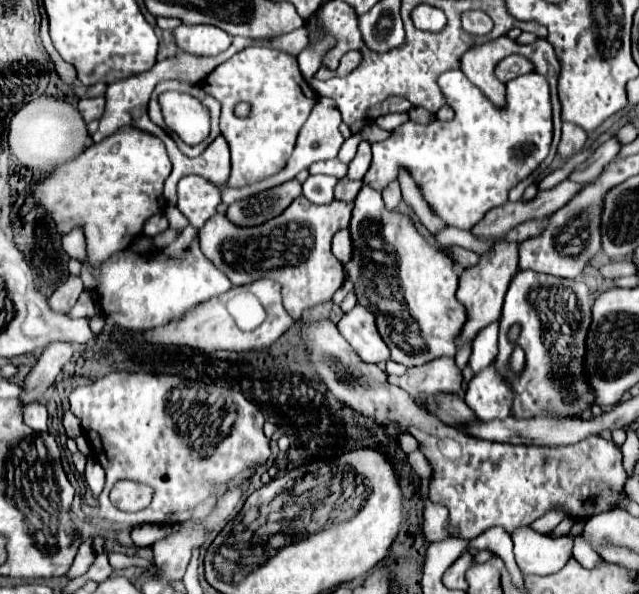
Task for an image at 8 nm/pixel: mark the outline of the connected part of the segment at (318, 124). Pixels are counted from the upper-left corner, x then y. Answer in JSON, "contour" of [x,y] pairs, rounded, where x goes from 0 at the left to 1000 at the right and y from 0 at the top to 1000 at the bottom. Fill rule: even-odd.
{"contour":[[[499,167],[496,177],[490,180],[484,200],[477,204],[466,226],[463,244],[457,264],[452,268],[452,274],[449,274],[449,281],[446,281],[440,291],[433,291],[430,298],[421,298],[421,301],[415,301],[415,305],[405,305],[402,311],[390,311],[390,315],[380,315],[380,318],[352,318],[352,322],[349,322],[349,342],[352,342],[352,345],[362,345],[362,342],[368,342],[368,338],[396,332],[396,328],[402,328],[402,325],[408,325],[408,322],[418,322],[418,318],[424,318],[424,315],[433,315],[433,311],[440,311],[440,308],[459,301],[468,288],[480,285],[480,281],[484,281],[487,274],[493,274],[493,271],[527,264],[527,258],[531,258],[531,251],[534,251],[534,244],[537,244],[537,237],[540,237],[537,227],[534,227],[534,221],[531,221],[531,210],[534,210],[534,190],[527,187],[527,177],[524,177],[518,167]]]}

